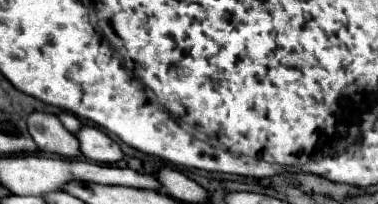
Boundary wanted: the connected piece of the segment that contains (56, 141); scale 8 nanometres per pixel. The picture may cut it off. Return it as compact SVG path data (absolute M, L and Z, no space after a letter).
M41 111L29 113L27 129L37 147L45 153L55 153L69 159L81 155L77 139L51 113L41 113Z

